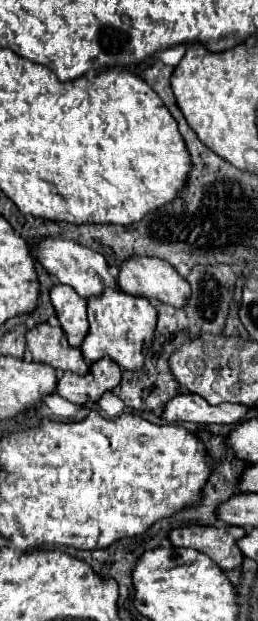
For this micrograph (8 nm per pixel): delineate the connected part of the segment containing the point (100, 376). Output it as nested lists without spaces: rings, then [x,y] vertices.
[[[97,360],[87,376],[65,372],[57,382],[57,394],[75,404],[95,404],[101,394],[115,390],[121,384],[121,368],[111,360]]]

